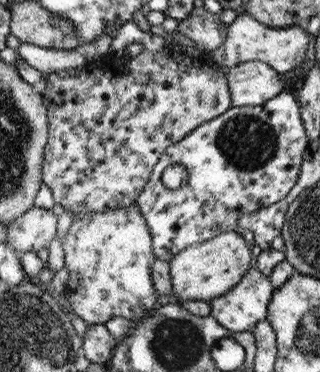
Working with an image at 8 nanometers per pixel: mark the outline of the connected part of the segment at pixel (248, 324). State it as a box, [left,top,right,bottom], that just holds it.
[209,267,272,332]

